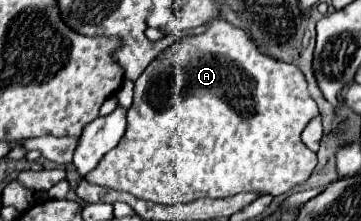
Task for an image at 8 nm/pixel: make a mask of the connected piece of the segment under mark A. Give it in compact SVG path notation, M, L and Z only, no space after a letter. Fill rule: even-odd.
M213 19L213 21L209 21L209 29L203 35L185 37L181 43L165 49L165 53L161 57L157 57L141 73L141 77L135 81L133 105L127 111L127 131L125 131L123 139L119 141L119 145L115 149L111 149L101 159L101 163L85 179L89 183L101 185L101 187L109 187L109 189L115 189L115 191L127 191L127 193L131 193L131 195L135 195L139 199L147 199L147 201L153 201L153 203L159 203L159 205L181 205L181 203L191 203L191 201L201 199L201 197L225 199L225 197L233 197L233 195L243 193L243 191L259 191L259 193L269 193L269 195L283 195L291 187L301 185L303 181L307 181L311 171L317 165L317 155L313 151L309 151L303 145L303 141L301 141L301 131L317 115L319 115L317 103L311 99L311 95L307 91L305 75L299 71L299 67L275 61L275 59L259 53L245 31L233 27L225 19Z

